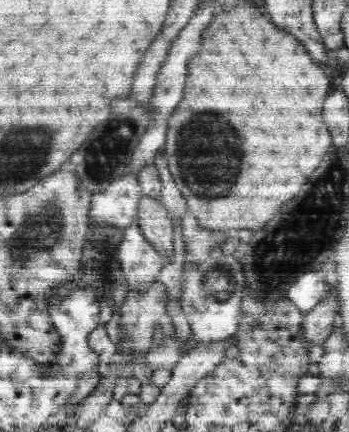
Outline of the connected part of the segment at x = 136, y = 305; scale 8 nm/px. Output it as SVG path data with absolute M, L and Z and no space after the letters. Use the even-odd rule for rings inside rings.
M158 278L141 293L129 292L126 300L120 305L122 315L119 322L131 341L121 341L118 353L122 353L130 366L129 360L133 356L144 355L150 350L153 332L167 313L165 309L168 301L167 288ZM128 345L133 346L133 353L129 353Z

